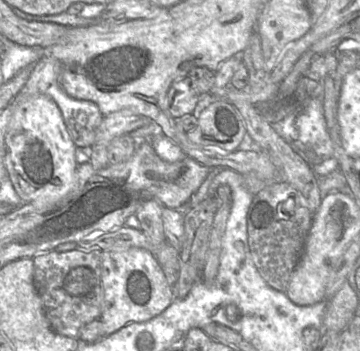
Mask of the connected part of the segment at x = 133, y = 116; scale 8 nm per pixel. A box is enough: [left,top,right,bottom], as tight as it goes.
[94,109,151,144]

